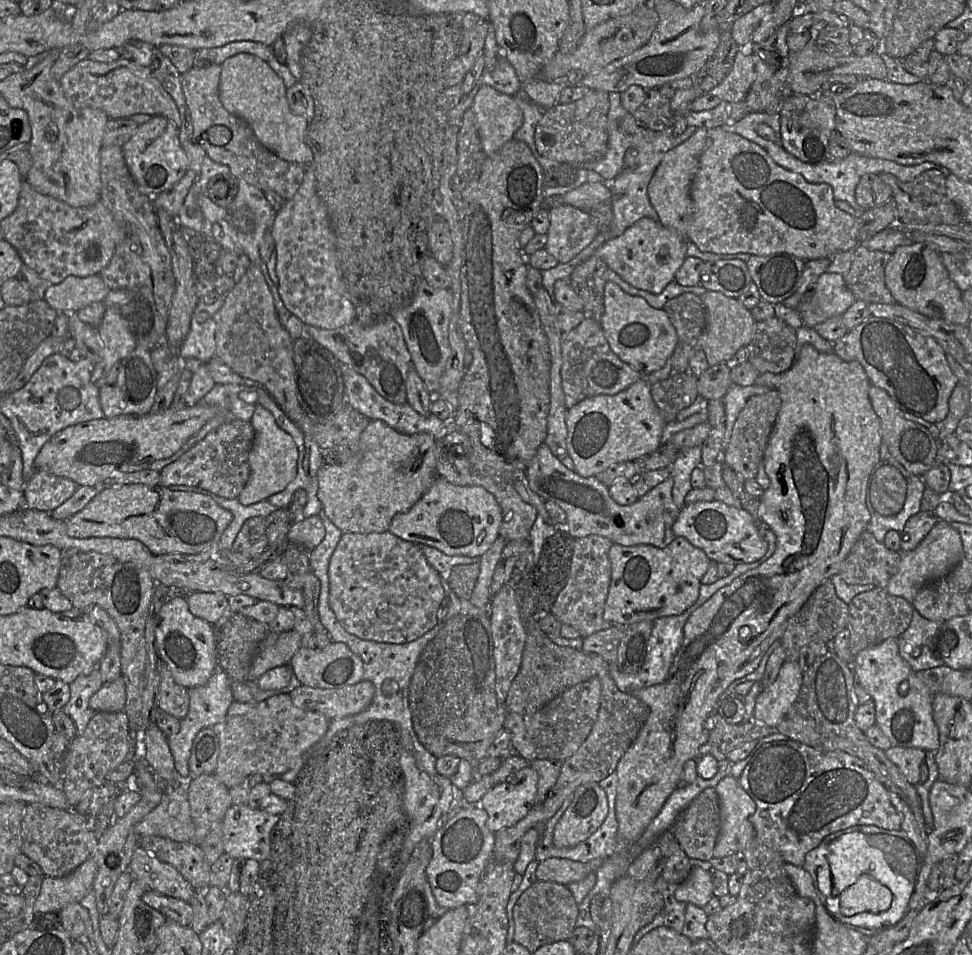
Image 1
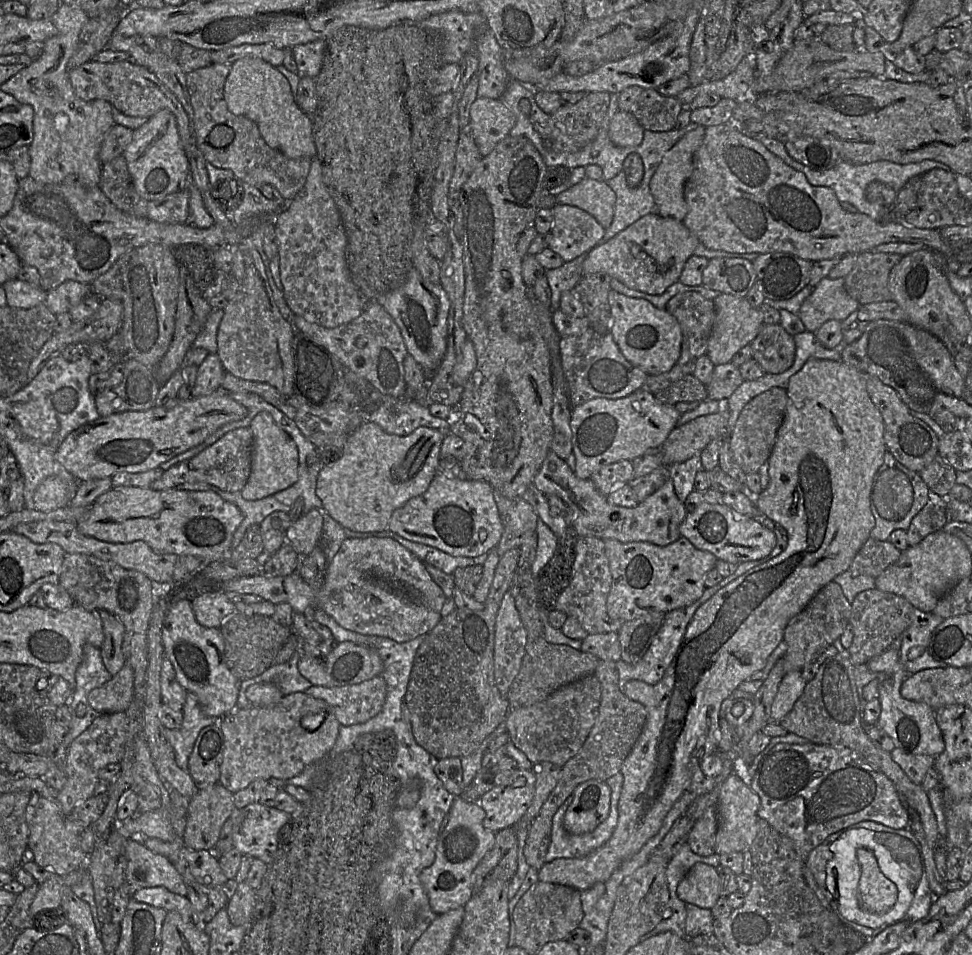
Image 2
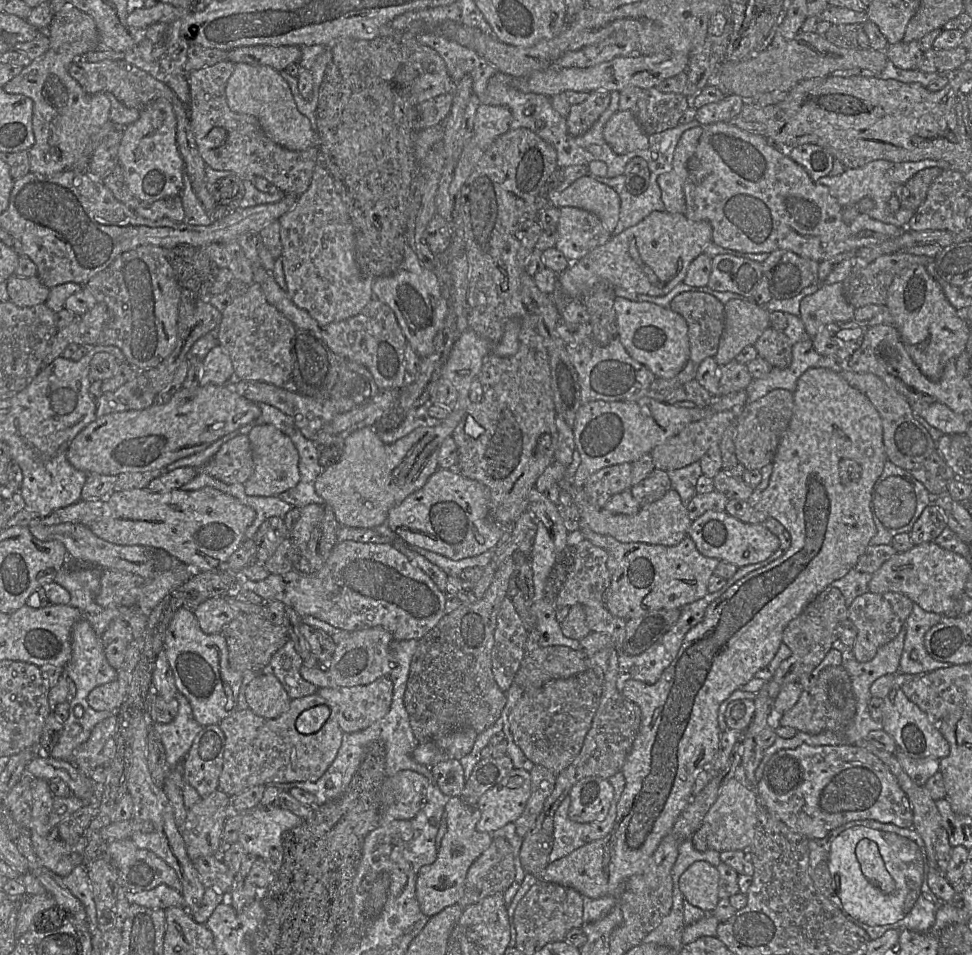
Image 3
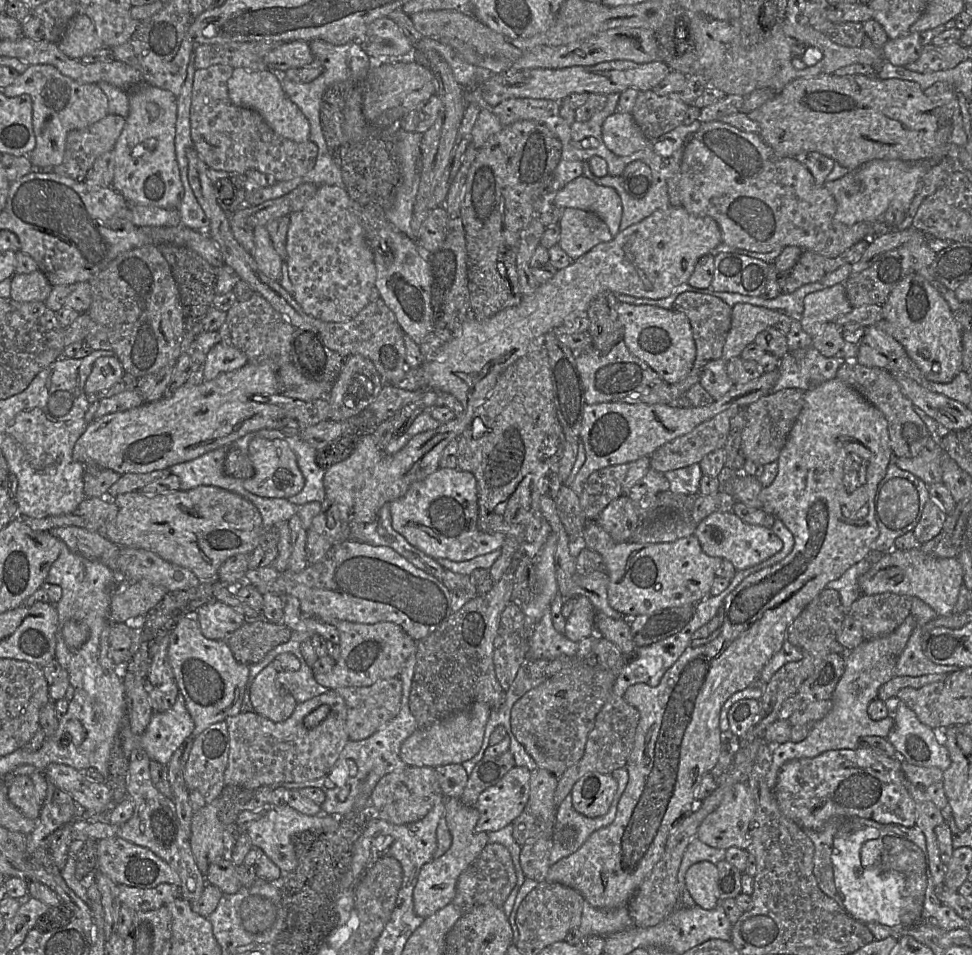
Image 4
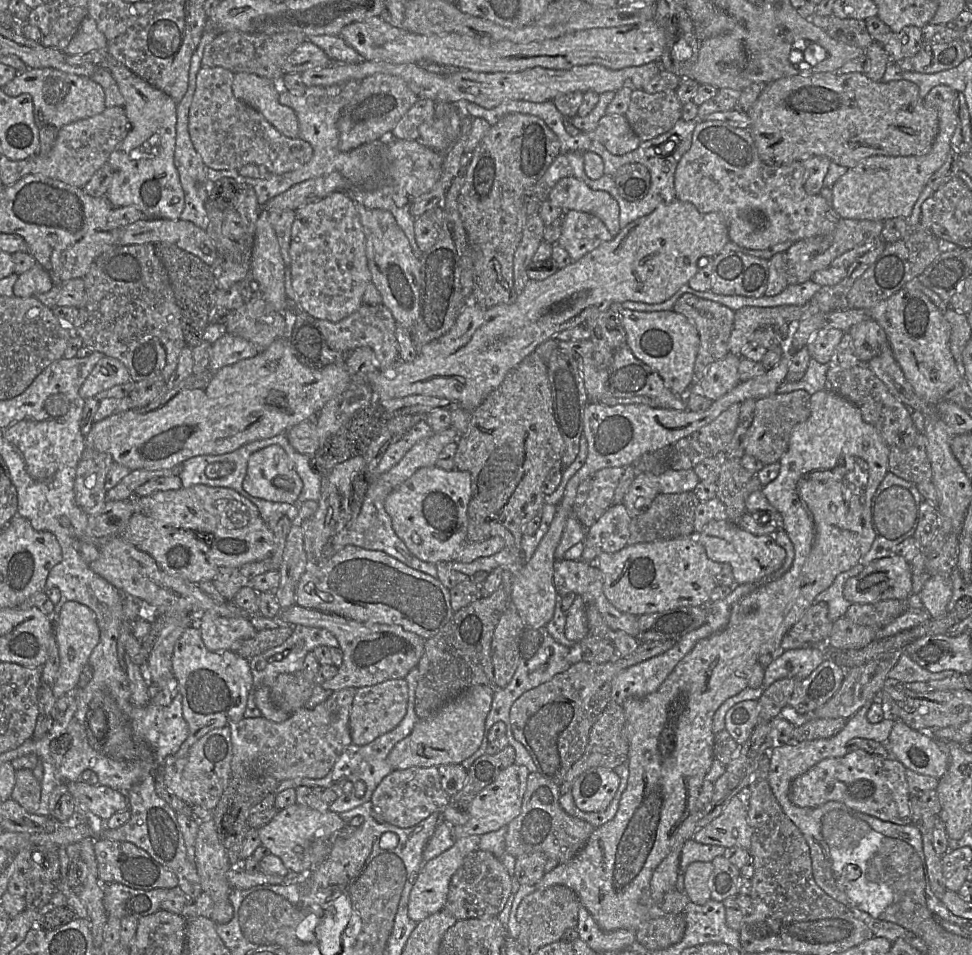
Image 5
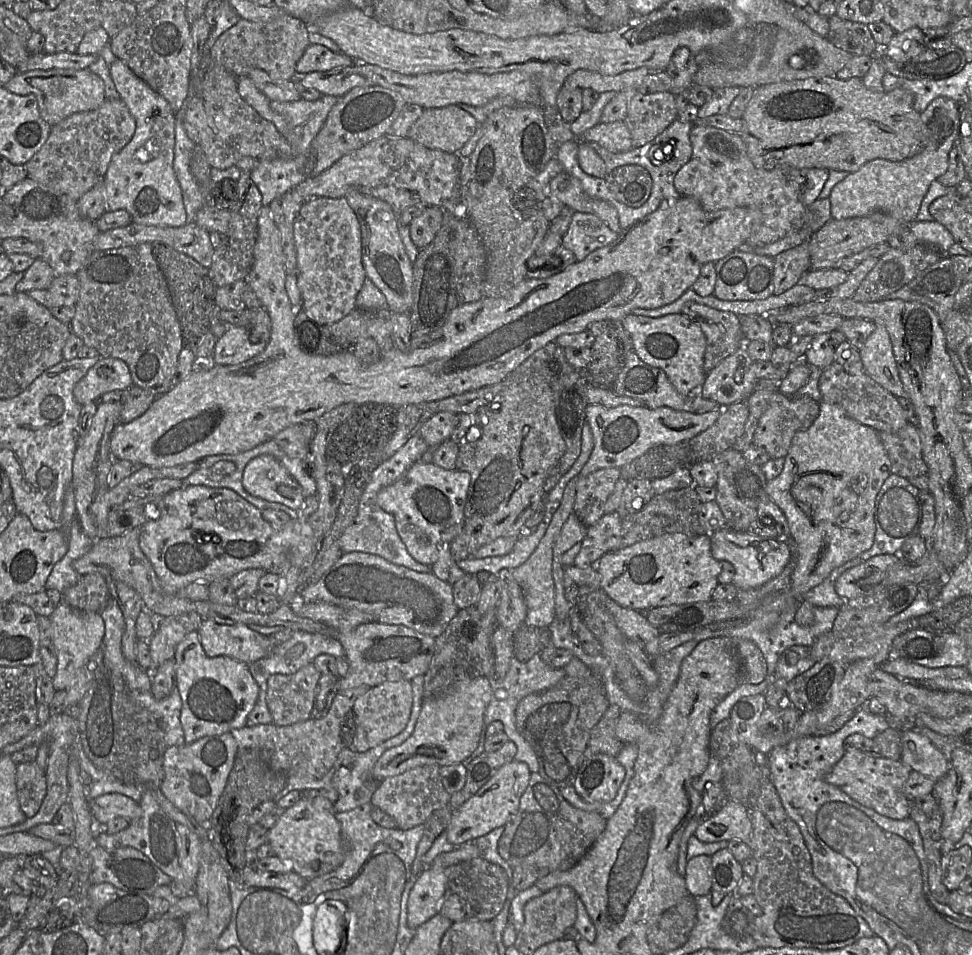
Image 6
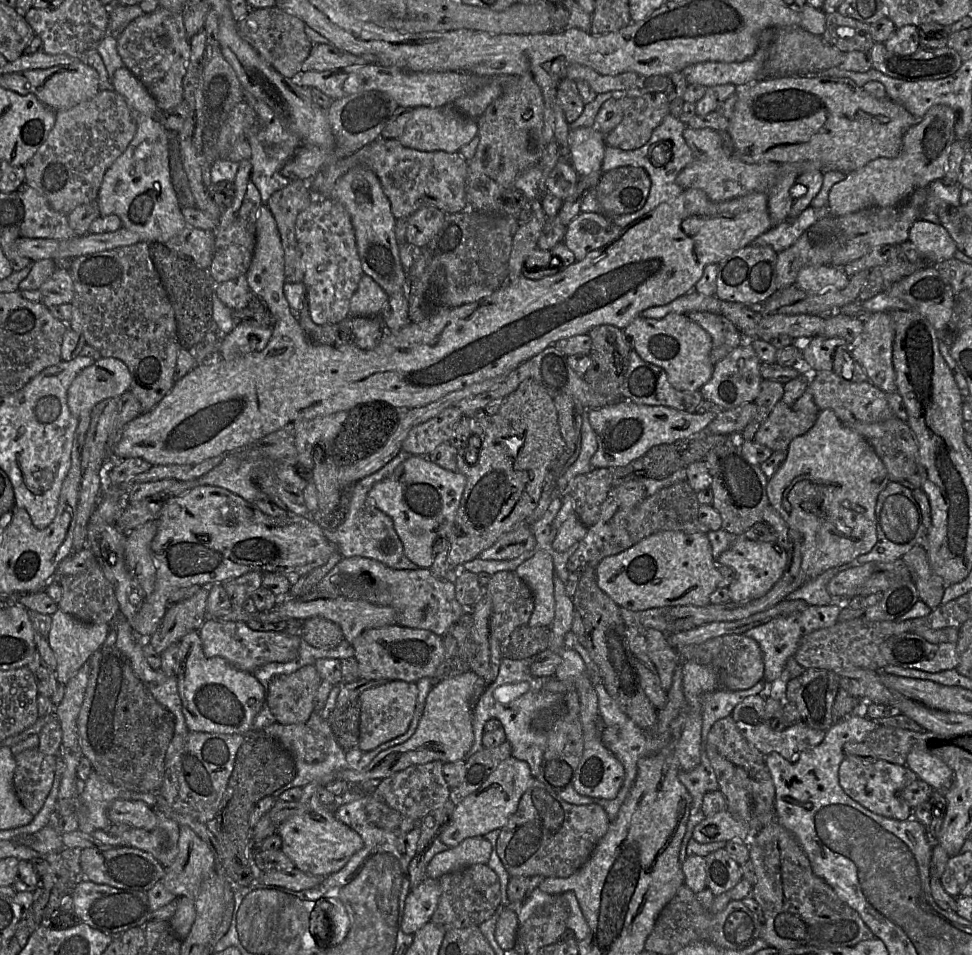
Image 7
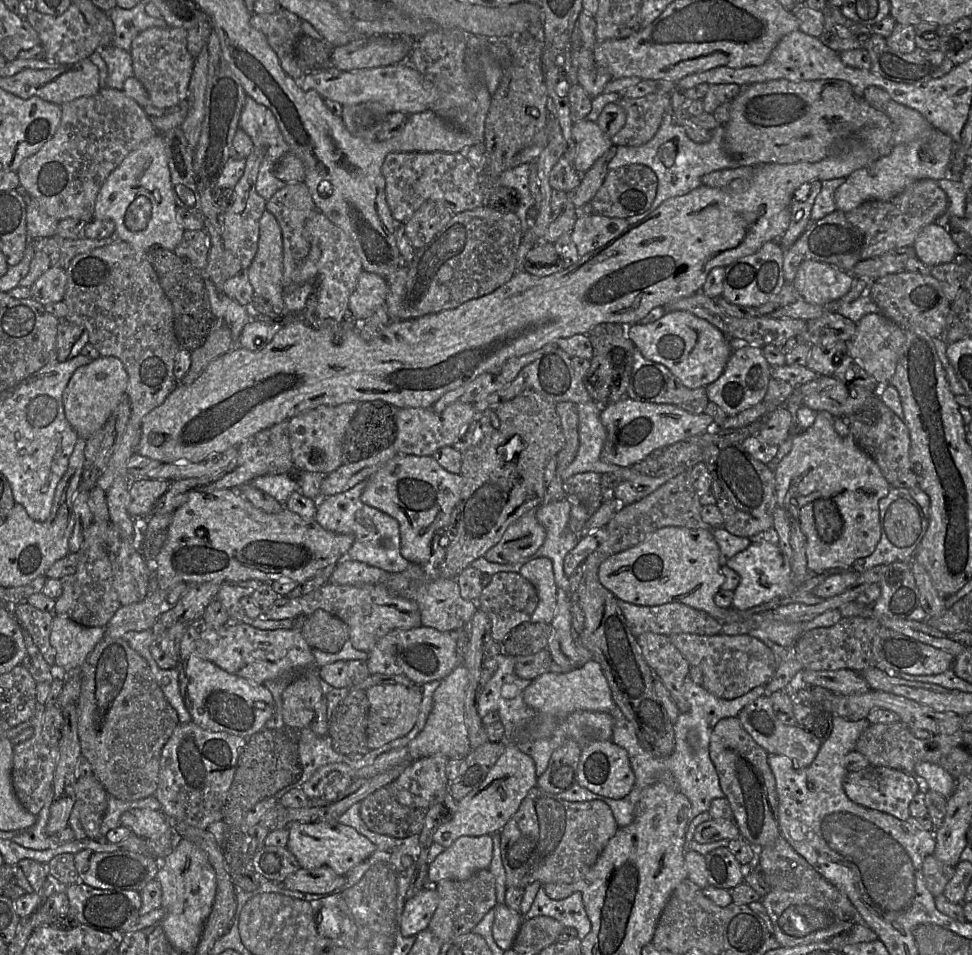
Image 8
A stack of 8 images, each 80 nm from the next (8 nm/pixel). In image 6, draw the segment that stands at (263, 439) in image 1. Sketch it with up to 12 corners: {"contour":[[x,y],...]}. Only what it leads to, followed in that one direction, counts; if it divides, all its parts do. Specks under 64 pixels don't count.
{"contour":[[274,456],[252,458],[242,477],[255,497],[298,510],[301,486]]}

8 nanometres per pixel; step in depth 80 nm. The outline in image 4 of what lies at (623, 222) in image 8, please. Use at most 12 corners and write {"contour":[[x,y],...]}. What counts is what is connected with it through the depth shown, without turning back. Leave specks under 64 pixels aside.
{"contour":[[563,209],[557,244],[572,261],[613,238],[599,216]]}

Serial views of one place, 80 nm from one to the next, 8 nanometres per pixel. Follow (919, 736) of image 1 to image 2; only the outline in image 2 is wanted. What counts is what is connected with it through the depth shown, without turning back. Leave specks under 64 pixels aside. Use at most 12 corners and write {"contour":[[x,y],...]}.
{"contour":[[898,650],[867,666],[883,672],[877,726],[908,754],[939,756],[935,710],[901,696],[909,674]]}

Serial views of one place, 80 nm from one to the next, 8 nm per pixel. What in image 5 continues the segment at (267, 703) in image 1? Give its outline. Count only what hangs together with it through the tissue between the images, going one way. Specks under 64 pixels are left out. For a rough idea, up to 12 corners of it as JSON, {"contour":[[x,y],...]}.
{"contour":[[358,688],[230,722],[231,776],[324,778]]}

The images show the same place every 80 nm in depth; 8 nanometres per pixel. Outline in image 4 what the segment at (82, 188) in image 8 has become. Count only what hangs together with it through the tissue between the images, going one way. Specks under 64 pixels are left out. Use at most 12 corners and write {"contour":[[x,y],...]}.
{"contour":[[108,113],[70,131],[62,162],[50,170],[85,180],[114,148],[125,118]]}

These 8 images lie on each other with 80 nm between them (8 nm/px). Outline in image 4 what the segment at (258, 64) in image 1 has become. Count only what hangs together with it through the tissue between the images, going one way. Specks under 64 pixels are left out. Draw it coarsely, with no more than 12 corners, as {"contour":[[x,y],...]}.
{"contour":[[234,68],[234,105],[257,111],[280,136],[310,141],[310,123],[281,74]]}

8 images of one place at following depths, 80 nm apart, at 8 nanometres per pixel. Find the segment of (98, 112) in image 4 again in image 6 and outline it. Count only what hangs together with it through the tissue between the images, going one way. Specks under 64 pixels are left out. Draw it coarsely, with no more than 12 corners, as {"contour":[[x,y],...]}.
{"contour":[[88,68],[21,72],[4,87],[35,95],[51,126],[106,99]]}

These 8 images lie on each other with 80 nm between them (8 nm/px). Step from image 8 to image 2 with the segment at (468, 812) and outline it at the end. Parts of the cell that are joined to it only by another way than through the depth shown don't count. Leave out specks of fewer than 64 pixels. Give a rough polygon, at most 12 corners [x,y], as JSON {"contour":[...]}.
{"contour":[[517,769],[480,798],[485,829],[521,821],[535,795],[532,770]]}

